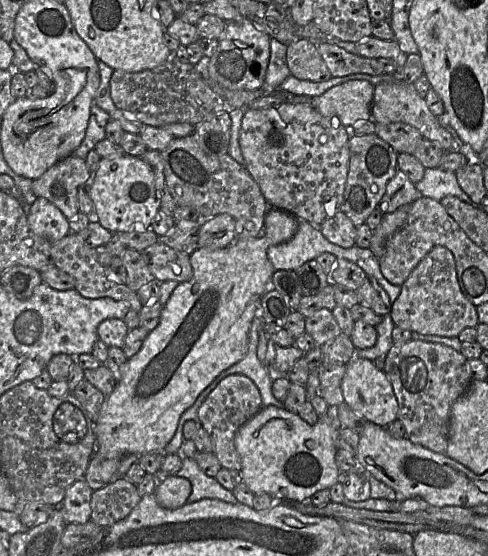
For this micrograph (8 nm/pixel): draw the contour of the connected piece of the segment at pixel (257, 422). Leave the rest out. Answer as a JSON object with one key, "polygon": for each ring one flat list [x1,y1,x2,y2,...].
{"polygon":[[263,407,256,415,241,426,235,435,235,447,241,459,241,470,239,471,241,481,245,483,255,495,268,494,276,499,282,499,284,502,302,502,318,491,331,488,333,485,338,483,338,476,340,473,335,461,336,432,339,428,340,424,337,418,337,407,329,407,328,412,320,416,319,420,315,424,307,423,297,414,286,410,284,407]]}

